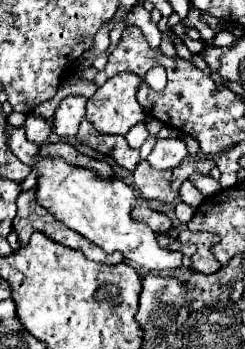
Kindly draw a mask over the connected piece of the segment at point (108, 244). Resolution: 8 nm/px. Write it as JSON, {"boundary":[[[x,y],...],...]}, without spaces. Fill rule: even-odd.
{"boundary":[[[42,155],[34,157],[32,171],[38,173],[38,205],[50,209],[58,221],[90,239],[94,245],[102,247],[106,253],[120,251],[124,257],[154,271],[166,271],[182,265],[182,253],[162,249],[156,241],[156,233],[148,229],[148,225],[130,217],[130,211],[136,207],[136,197],[134,191],[120,179],[104,179],[92,169],[68,165],[62,157]]]}

